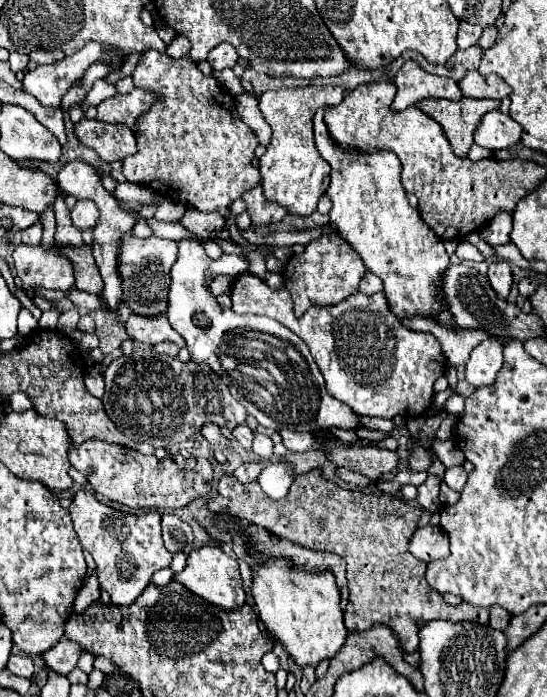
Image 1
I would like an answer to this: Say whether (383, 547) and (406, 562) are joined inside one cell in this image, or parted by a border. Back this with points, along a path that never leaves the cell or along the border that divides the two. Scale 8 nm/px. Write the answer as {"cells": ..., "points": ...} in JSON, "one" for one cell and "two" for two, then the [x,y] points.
{"cells":"one","points":[[392,558]]}

